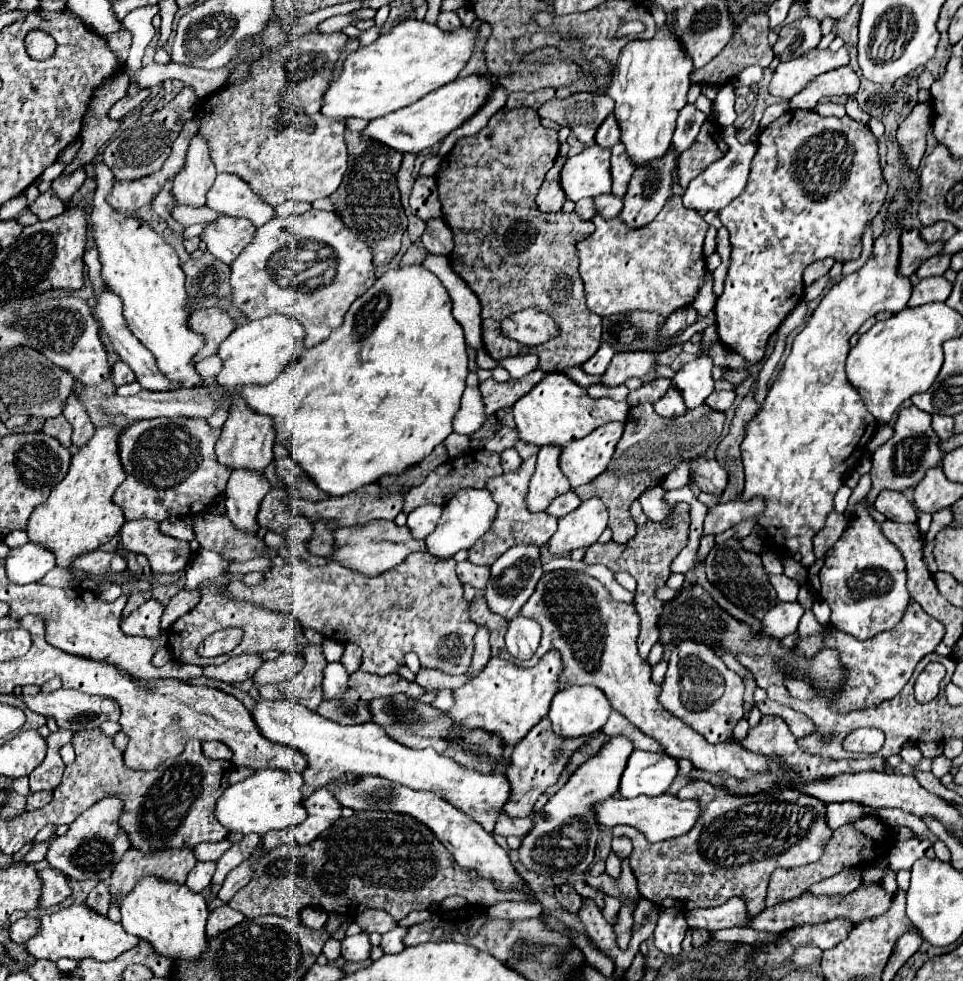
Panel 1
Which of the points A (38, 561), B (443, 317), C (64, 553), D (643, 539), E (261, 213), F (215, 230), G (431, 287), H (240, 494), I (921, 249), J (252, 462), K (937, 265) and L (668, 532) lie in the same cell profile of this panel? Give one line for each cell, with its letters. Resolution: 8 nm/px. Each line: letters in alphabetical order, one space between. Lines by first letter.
A
B G
C
D L
E
F
H
I
J
K

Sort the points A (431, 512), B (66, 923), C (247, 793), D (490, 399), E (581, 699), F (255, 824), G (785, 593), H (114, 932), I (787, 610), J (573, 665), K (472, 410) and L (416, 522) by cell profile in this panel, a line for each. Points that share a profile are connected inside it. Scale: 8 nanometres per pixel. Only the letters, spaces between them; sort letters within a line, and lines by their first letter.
A L
B H
C F
D
E
G
I
J
K

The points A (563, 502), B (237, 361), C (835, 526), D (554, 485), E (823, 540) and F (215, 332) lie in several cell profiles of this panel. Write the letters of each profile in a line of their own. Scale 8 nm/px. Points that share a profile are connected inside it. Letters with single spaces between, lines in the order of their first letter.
A
B
C E
D
F

